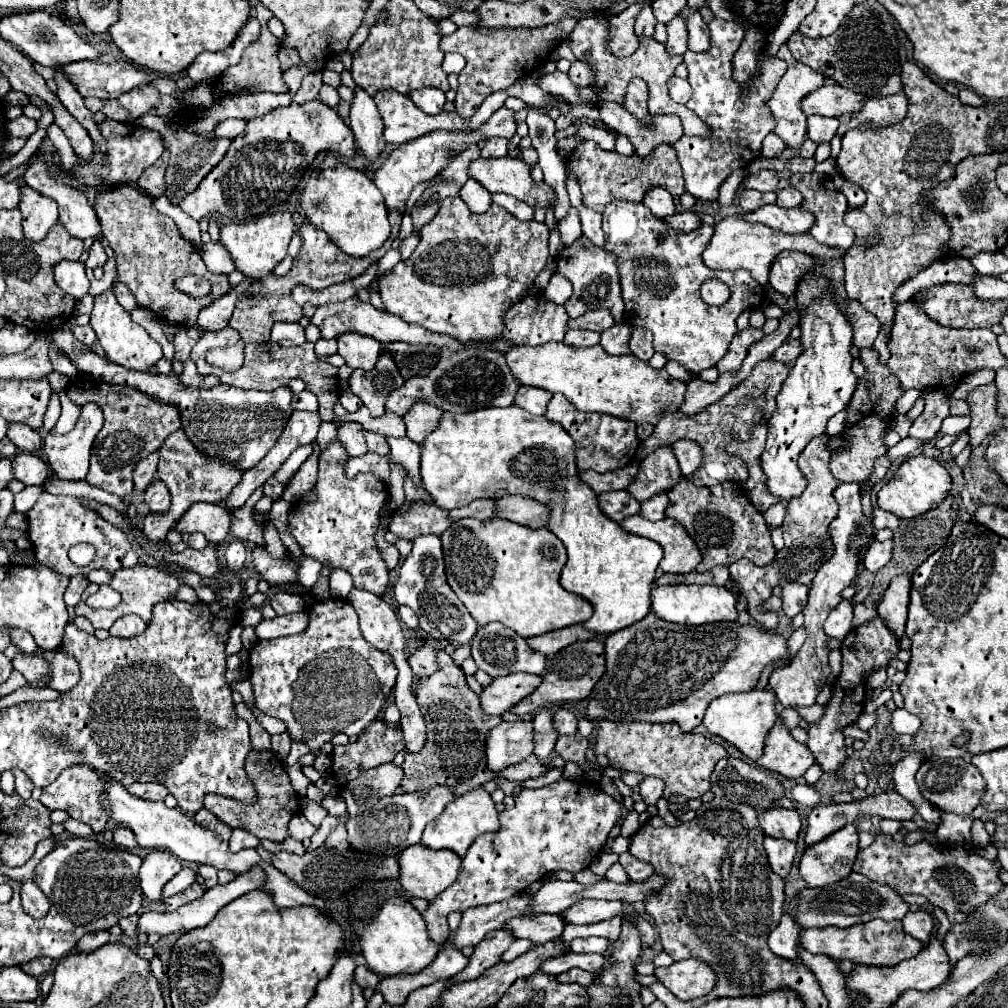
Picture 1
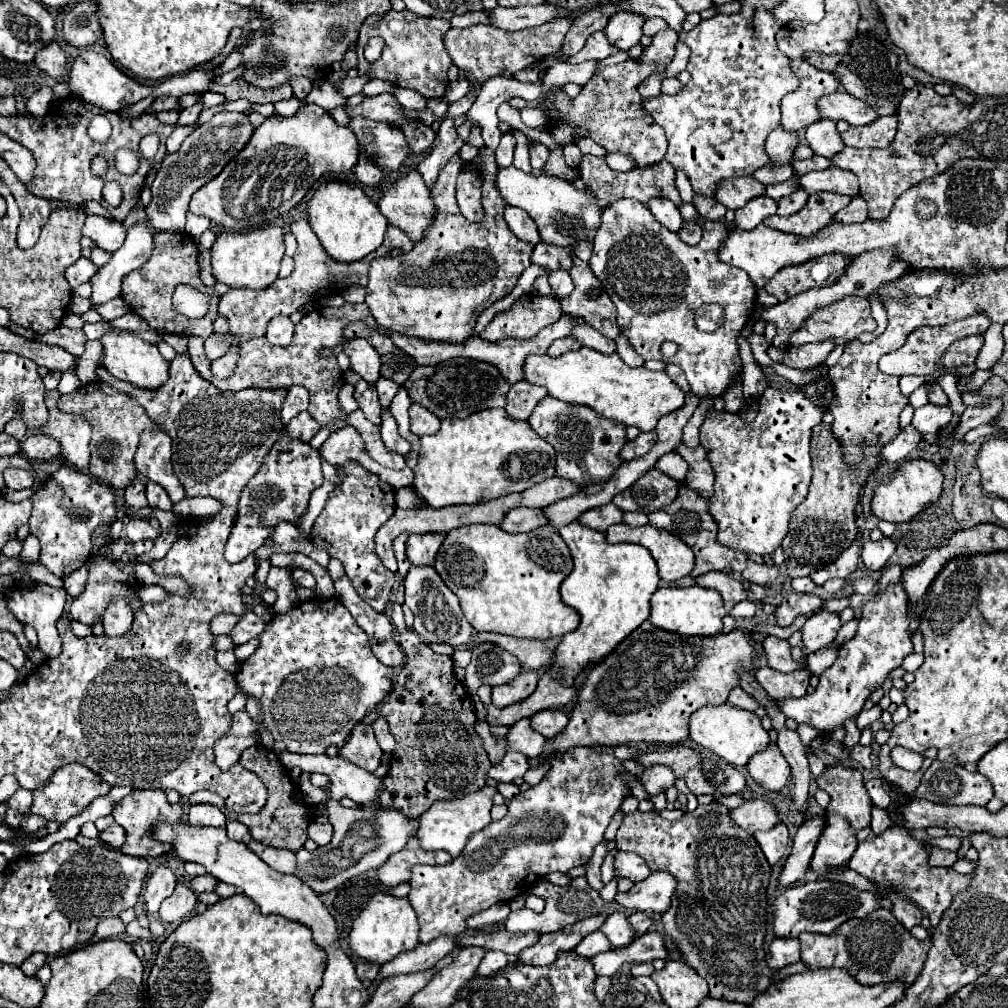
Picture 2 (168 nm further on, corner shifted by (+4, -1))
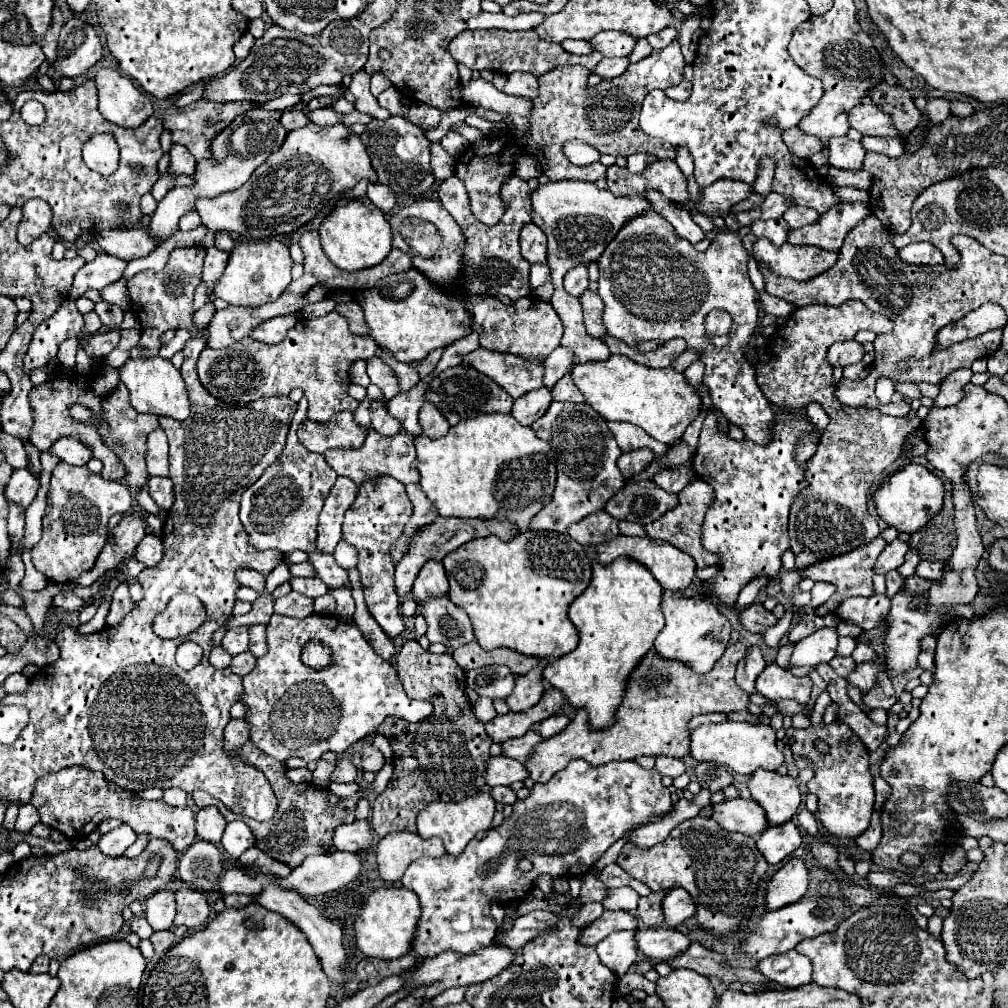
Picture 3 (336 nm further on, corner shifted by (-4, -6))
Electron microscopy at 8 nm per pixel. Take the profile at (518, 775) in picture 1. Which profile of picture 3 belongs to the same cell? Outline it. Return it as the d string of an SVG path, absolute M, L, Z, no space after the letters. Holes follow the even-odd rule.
M492 756L486 770L486 784L488 786L510 786L516 780L526 780L528 770L524 770L522 762L504 756Z

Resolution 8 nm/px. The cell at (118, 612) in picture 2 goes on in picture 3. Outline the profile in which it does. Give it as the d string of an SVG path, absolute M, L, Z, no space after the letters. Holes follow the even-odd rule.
M122 582L116 592L114 592L114 600L112 600L112 606L110 606L110 612L106 616L106 624L108 626L116 626L116 622L120 622L128 610L132 610L132 600L130 600L130 594L128 594L128 584Z

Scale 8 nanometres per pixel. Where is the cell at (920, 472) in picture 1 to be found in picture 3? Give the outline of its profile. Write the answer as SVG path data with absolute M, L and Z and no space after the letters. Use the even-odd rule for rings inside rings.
M906 464L902 470L884 478L880 488L874 494L874 504L878 516L898 532L914 534L916 530L924 528L940 510L942 510L944 486L942 480L936 478L928 468L920 464Z

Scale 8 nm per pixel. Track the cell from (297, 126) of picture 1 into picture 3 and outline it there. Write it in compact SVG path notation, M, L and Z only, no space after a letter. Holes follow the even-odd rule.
M310 122L304 128L292 130L284 140L284 146L274 152L268 162L256 168L250 182L234 192L226 192L210 200L198 198L196 212L202 224L212 232L266 240L296 232L318 216L334 196L354 188L360 180L378 182L360 136L344 124L316 126Z

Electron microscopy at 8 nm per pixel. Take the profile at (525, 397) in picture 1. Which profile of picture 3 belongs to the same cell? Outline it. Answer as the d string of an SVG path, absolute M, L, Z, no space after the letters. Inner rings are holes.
M538 388L538 390L532 390L528 394L524 394L522 398L518 398L514 402L514 408L512 408L512 416L524 424L524 426L530 426L532 422L536 422L538 418L544 416L544 412L548 410L552 402L552 394L548 388Z

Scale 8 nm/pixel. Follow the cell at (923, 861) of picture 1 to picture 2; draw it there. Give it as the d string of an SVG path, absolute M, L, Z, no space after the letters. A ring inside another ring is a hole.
M892 825L874 839L866 839L858 843L858 849L852 855L848 869L870 879L882 897L896 893L900 897L914 901L922 911L928 913L932 927L940 921L942 913L952 905L954 897L964 893L974 881L972 873L960 875L952 867L930 867L924 845L912 839L908 831L900 825Z

